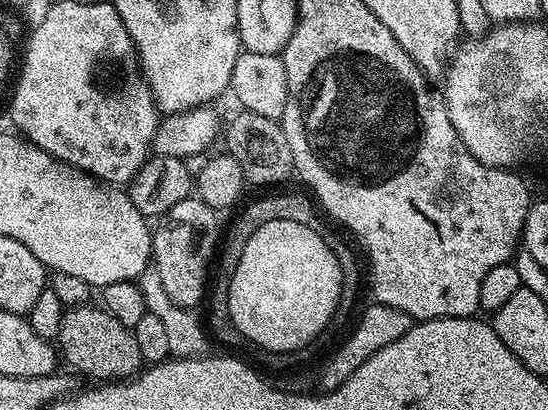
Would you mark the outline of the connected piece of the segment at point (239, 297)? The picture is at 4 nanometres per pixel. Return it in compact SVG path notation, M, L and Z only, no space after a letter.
M271 221L254 235L250 235L250 243L246 243L246 251L242 251L242 259L238 259L238 267L230 279L227 291L230 319L234 328L242 333L248 343L256 344L257 350L269 349L272 352L294 352L307 350L307 345L329 324L333 324L336 305L340 295L340 264L326 247L326 243L310 227L293 221Z

